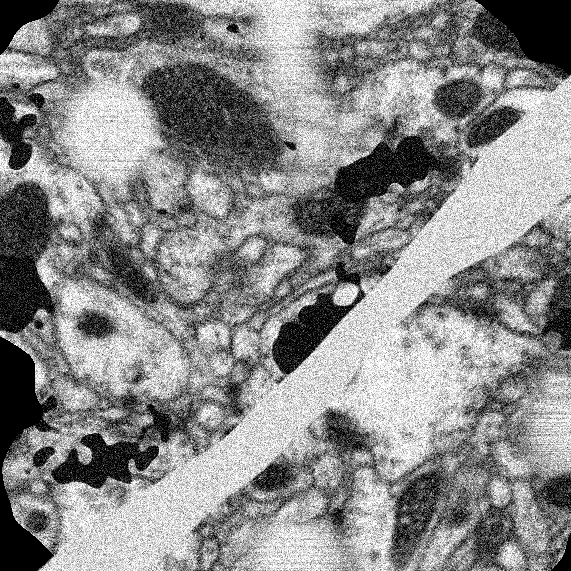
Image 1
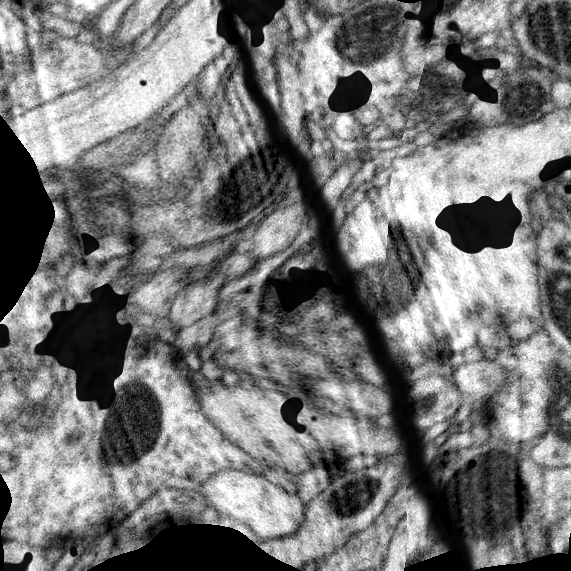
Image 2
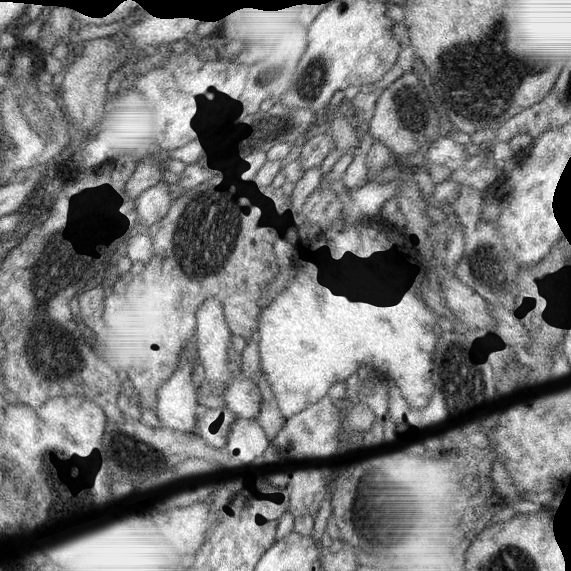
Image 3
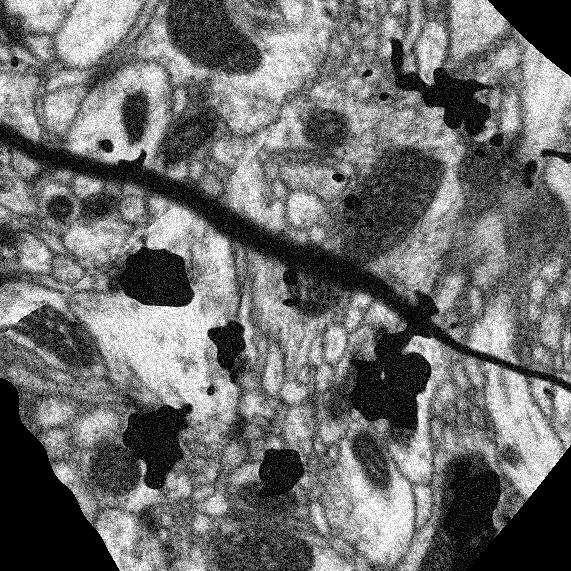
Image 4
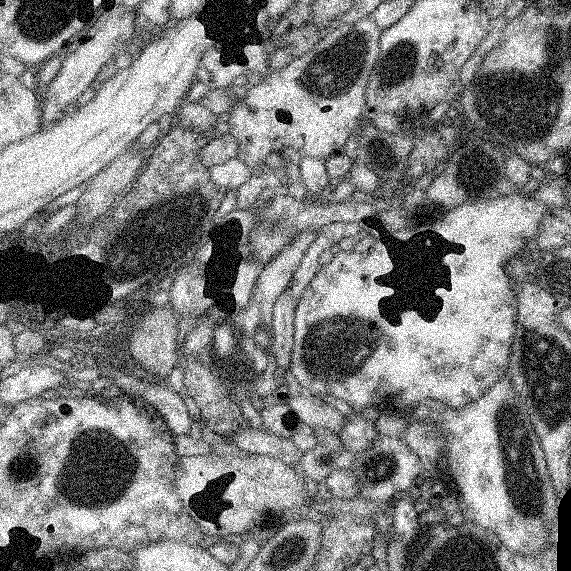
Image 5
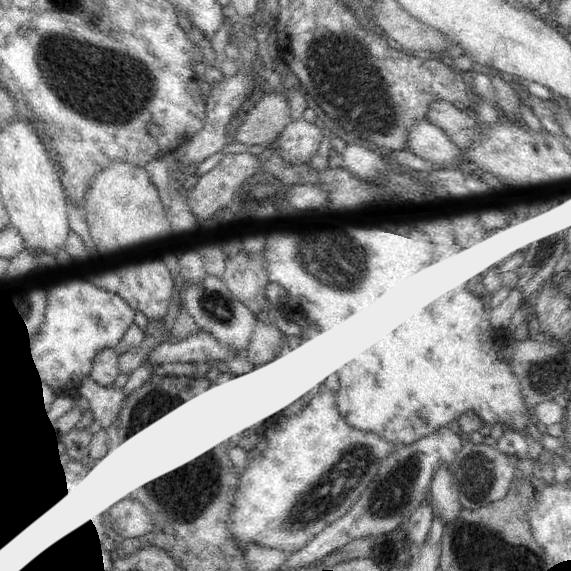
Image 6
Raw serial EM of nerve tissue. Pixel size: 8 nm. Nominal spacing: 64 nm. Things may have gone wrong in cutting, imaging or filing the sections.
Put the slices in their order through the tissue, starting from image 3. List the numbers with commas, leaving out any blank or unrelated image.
3, 4, 1, 6, 5, 2

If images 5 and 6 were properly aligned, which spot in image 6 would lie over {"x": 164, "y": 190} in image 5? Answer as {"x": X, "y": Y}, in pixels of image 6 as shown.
{"x": 392, "y": 83}

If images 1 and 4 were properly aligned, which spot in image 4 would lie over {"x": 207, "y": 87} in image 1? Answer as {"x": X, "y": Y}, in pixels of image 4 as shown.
{"x": 403, "y": 213}

